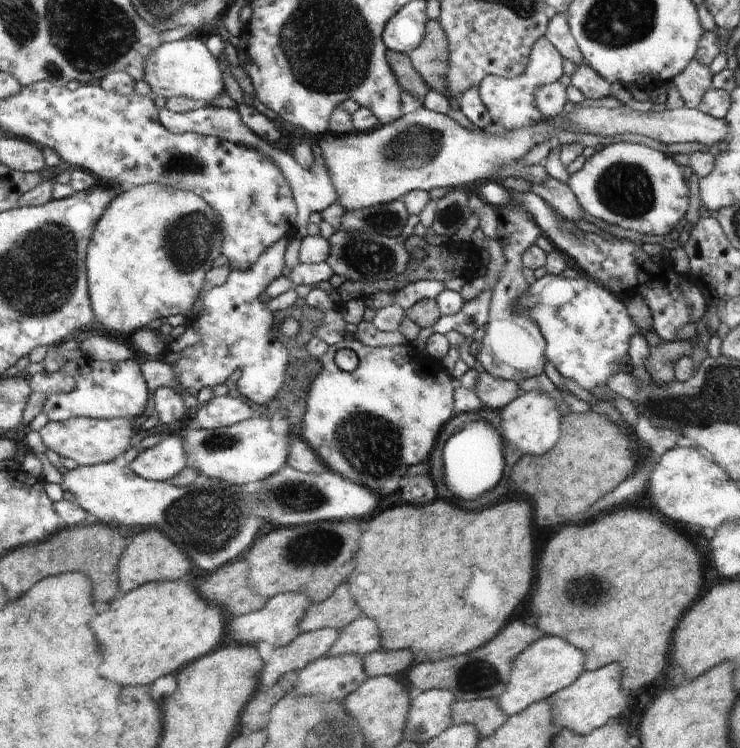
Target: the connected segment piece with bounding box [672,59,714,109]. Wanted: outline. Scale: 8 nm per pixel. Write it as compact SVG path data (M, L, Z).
M692 59L690 64L672 81L678 87L685 106L694 109L702 100L704 93L712 88L713 76L709 66Z

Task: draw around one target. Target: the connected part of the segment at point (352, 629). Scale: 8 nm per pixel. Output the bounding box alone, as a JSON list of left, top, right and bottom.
[329,614,382,656]

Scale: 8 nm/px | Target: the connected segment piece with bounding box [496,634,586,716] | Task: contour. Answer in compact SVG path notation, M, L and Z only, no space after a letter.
M545 634L516 658L508 689L496 699L497 705L507 716L521 713L529 705L551 698L560 689L572 685L586 672L585 662L585 651L571 645L566 639Z

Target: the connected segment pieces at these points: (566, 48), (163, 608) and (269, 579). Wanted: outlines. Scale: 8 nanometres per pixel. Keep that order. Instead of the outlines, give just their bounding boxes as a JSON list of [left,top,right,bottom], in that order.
[[545,13,586,64],[94,580,224,686],[247,520,362,601]]

